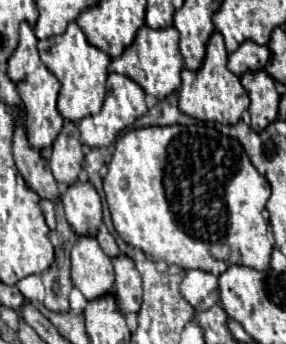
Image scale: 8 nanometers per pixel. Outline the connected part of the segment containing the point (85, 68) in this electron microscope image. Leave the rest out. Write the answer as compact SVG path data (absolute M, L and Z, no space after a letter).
M75 21L67 25L65 33L39 41L39 55L41 55L41 61L47 65L47 69L61 83L57 109L65 119L79 121L87 115L95 115L101 111L101 105L105 99L107 67L111 63L111 57L99 47L93 47Z

